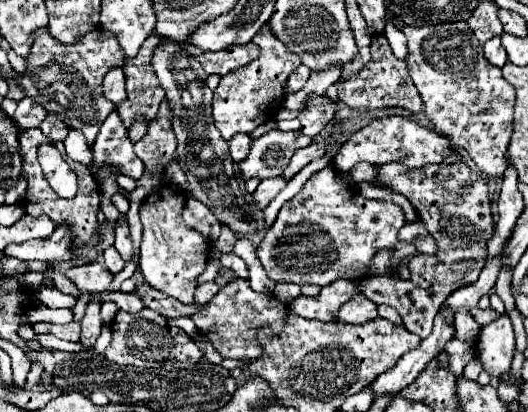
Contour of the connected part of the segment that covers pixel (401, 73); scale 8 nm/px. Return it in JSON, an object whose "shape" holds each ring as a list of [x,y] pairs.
{"shape":[[[383,32],[373,36],[371,60],[367,62],[367,66],[363,70],[359,70],[357,74],[349,76],[347,80],[339,82],[337,94],[339,94],[339,100],[343,100],[347,106],[351,106],[353,110],[359,110],[359,112],[389,108],[389,106],[399,106],[399,108],[407,108],[411,112],[419,112],[423,106],[421,94],[417,92],[417,88],[409,76],[405,60],[397,60],[393,56],[391,46]]]}

